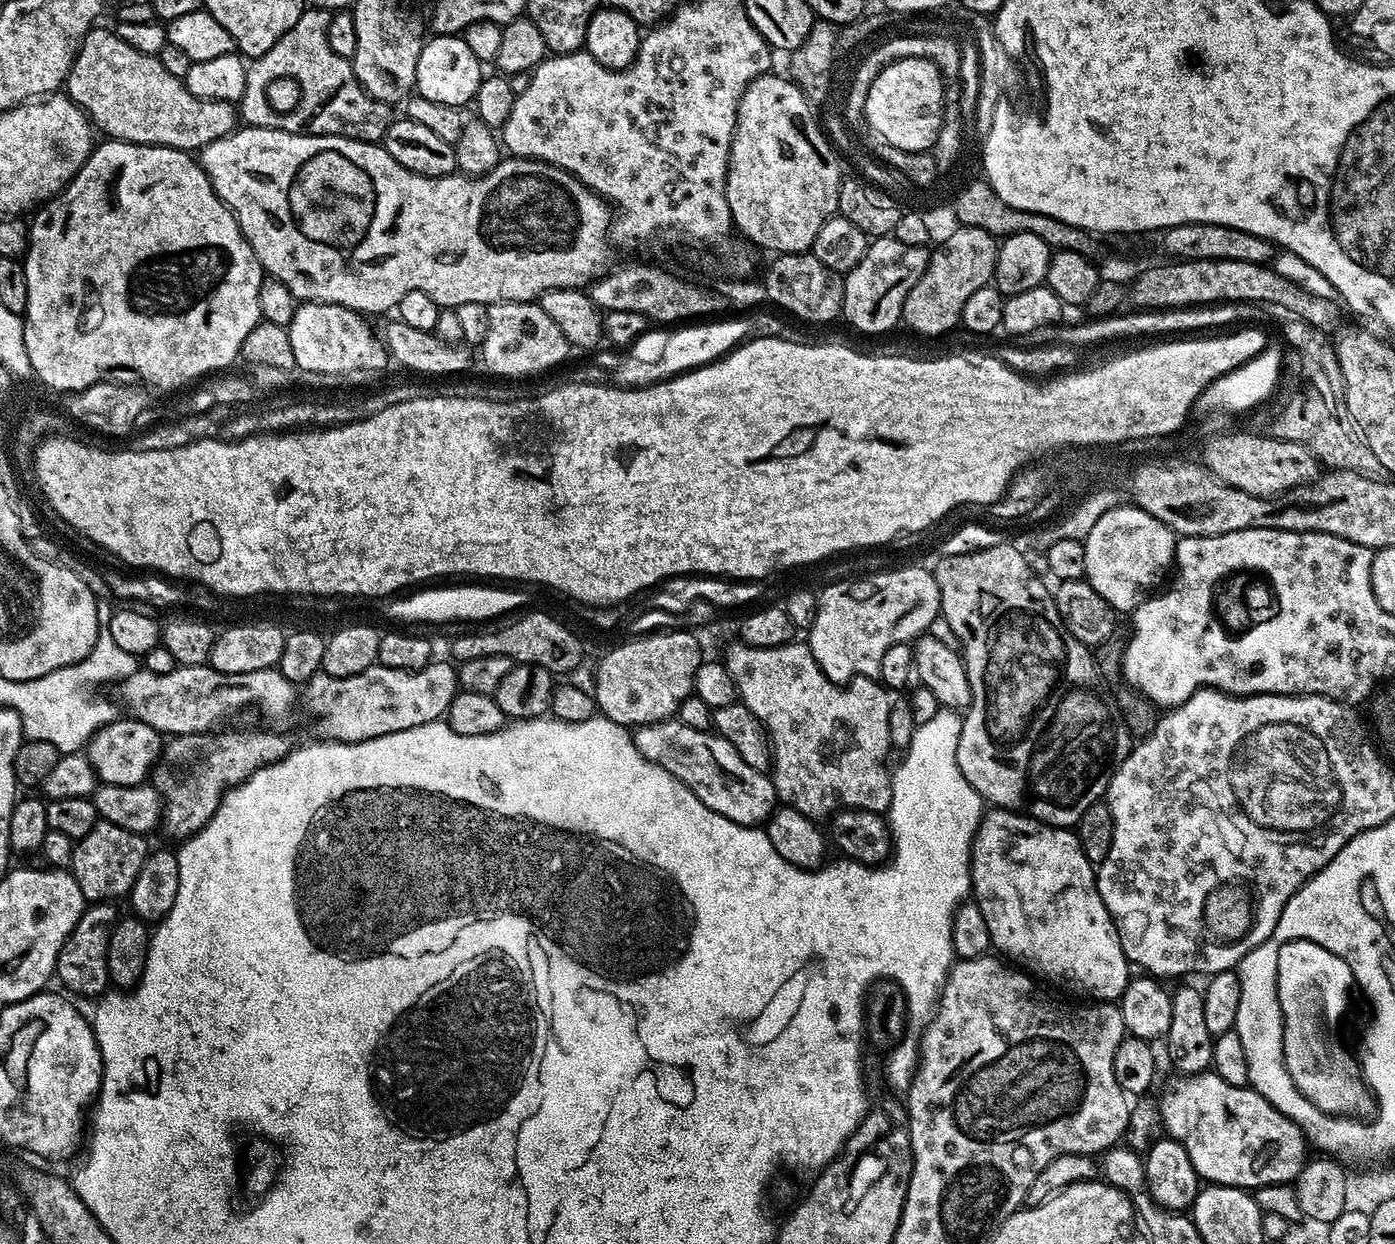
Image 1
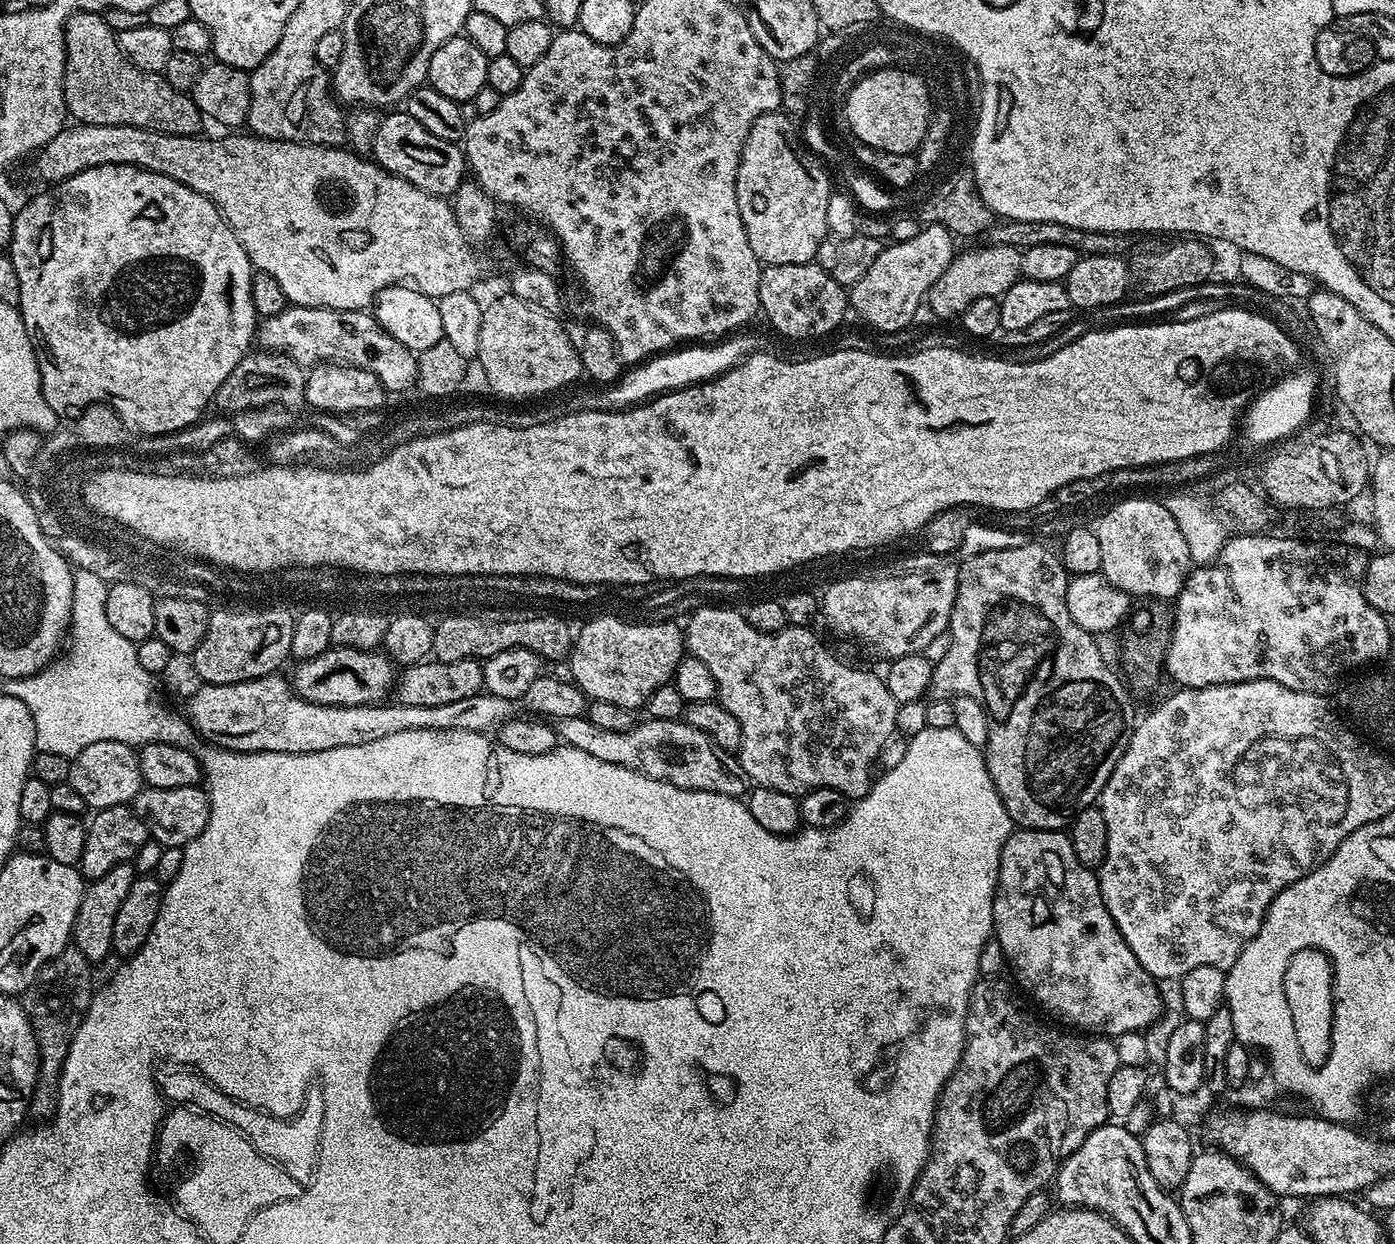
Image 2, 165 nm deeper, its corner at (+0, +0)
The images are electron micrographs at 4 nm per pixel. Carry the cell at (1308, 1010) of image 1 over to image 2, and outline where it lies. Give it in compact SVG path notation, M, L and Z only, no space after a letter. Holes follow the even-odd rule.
M1307 948L1286 966L1284 993L1290 1006L1290 1018L1294 1018L1296 1051L1308 1064L1319 1066L1328 1061L1332 1045L1332 962L1318 948Z

